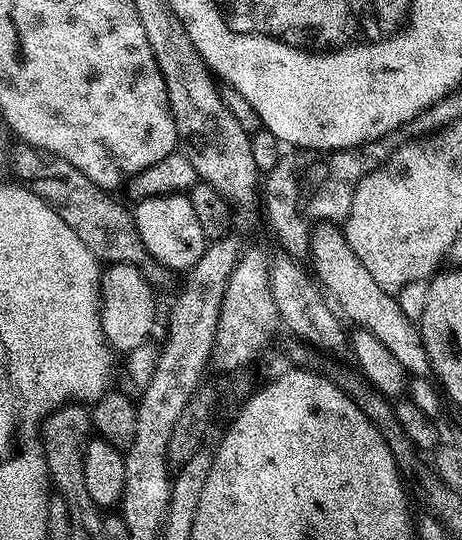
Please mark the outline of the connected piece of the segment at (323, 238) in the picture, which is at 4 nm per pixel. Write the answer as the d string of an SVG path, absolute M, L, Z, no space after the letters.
M337 227L320 229L323 230L319 234L316 232L310 240L309 254L311 253L311 261L315 264L314 276L333 301L335 296L334 304L338 312L348 322L351 320L352 326L367 329L373 335L377 335L377 339L385 343L393 359L397 359L397 363L401 363L401 367L407 370L408 374L417 377L428 376L431 373L431 364L419 334L418 324L412 318L410 321L406 311L395 302L398 301L396 294L381 291L381 286L373 280L373 275L369 275L365 263L361 263L361 259L353 255L353 247L349 247L346 232Z

